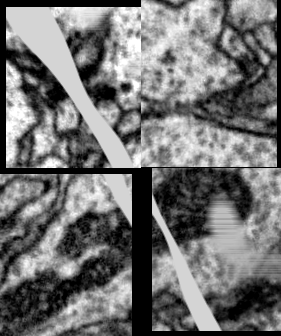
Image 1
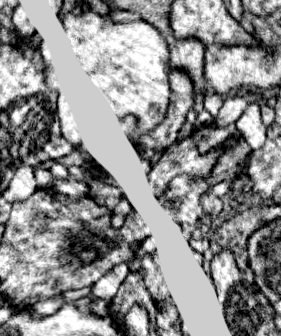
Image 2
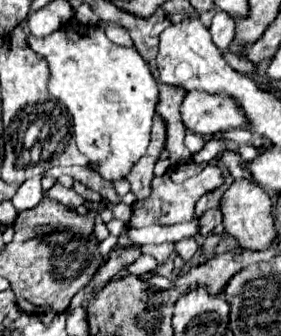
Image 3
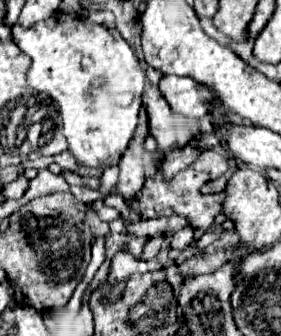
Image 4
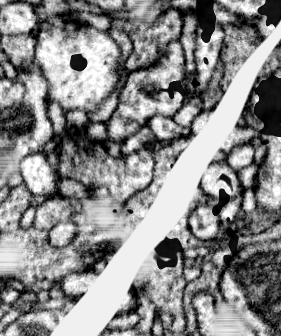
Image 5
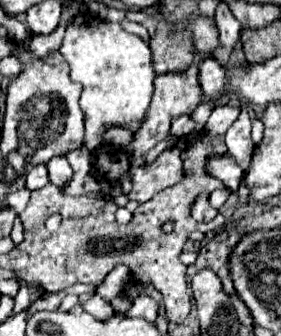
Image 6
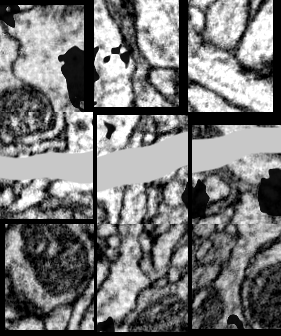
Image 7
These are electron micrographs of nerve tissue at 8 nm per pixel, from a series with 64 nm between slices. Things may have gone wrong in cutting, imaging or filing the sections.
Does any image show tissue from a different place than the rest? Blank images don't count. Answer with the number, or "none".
1

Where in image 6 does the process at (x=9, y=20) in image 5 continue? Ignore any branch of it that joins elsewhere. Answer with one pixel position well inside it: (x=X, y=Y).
(x=42, y=20)

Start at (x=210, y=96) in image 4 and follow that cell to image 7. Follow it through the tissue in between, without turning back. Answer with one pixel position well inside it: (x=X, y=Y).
(x=163, y=80)

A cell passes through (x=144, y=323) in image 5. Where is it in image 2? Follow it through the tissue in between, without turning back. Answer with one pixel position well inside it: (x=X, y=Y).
(x=138, y=324)

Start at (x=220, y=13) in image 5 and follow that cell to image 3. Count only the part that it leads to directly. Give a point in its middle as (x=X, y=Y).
(x=268, y=44)

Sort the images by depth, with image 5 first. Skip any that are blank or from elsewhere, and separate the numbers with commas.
5, 6, 2, 3, 4, 7

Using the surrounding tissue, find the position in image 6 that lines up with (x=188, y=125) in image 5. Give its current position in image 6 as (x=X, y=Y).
(x=208, y=121)

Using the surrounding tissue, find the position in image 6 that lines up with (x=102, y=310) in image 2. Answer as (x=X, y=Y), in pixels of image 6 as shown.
(x=103, y=310)

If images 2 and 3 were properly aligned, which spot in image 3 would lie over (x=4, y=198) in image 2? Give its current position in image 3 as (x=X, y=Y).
(x=13, y=204)

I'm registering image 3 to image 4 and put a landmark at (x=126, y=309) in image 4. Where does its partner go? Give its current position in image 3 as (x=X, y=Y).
(x=123, y=311)

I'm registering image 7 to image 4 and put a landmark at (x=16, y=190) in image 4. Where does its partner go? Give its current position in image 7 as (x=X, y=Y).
(x=13, y=196)

